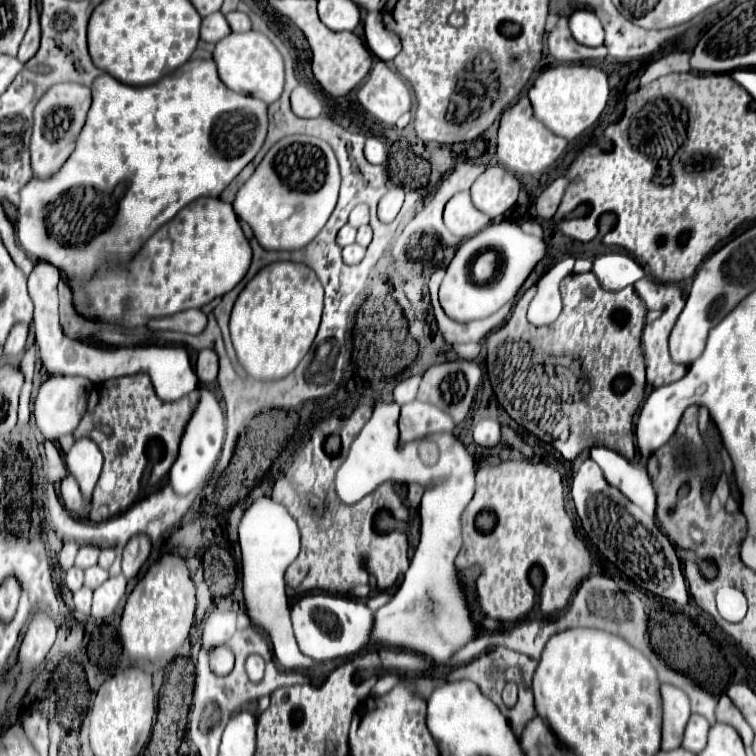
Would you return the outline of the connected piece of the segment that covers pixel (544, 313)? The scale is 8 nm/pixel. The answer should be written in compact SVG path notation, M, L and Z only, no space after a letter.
M566 257L560 263L556 263L540 281L538 281L538 293L532 299L528 307L528 321L536 327L550 325L558 319L562 301L560 301L560 291L558 285L560 281L572 273L574 267L574 257Z

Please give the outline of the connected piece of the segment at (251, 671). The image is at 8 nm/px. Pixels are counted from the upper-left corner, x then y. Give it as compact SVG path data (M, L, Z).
M258 655L248 657L248 661L246 661L246 673L248 673L248 677L250 677L252 683L260 683L262 677L264 677L264 659L258 657Z

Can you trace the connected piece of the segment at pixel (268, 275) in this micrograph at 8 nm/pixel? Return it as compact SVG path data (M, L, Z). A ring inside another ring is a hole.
M276 261L262 267L238 295L230 319L232 343L244 371L260 381L290 375L316 337L322 299L324 289L310 267L292 261Z

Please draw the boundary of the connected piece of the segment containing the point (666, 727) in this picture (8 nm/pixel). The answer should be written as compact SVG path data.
M668 683L660 687L660 695L662 695L662 711L664 711L662 751L672 751L682 743L682 735L690 719L690 701L682 689Z

